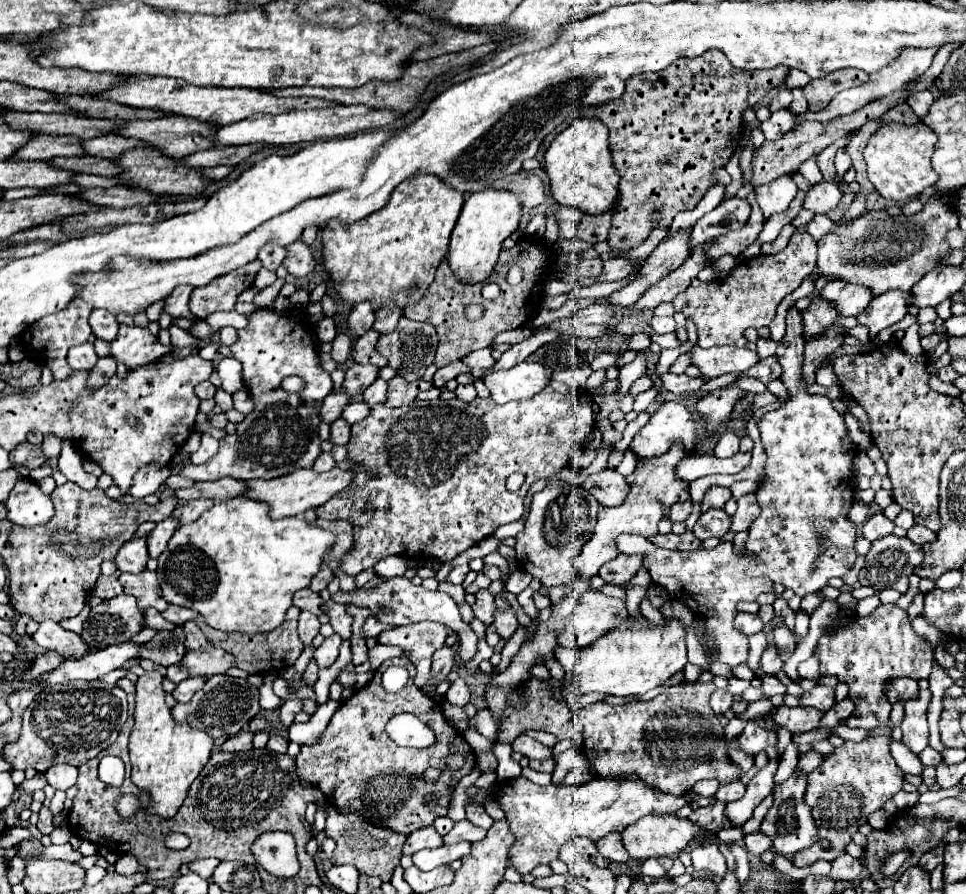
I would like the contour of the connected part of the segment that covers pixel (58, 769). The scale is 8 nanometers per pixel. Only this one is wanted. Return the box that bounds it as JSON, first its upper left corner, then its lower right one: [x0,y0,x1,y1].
[45,765,75,789]

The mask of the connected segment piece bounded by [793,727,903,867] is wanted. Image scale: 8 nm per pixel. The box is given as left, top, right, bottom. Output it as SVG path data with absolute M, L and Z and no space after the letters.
M877 727L871 729L869 735L871 737L861 743L845 741L825 757L821 767L809 773L805 801L813 809L815 825L819 829L819 841L807 847L807 851L799 851L799 855L795 855L793 859L793 865L811 867L819 859L831 861L843 855L859 825L867 823L867 817L873 811L881 809L883 803L903 787L903 771L897 767L889 753L891 729Z

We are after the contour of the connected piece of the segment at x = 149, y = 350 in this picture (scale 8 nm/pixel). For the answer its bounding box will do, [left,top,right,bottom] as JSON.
[111,325,169,369]

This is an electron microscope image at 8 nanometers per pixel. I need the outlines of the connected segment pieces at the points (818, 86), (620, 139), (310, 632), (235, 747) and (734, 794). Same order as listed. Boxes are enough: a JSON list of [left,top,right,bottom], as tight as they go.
[[803,69,869,111],[595,51,789,249],[299,611,319,645],[221,731,253,751],[715,781,745,801]]

